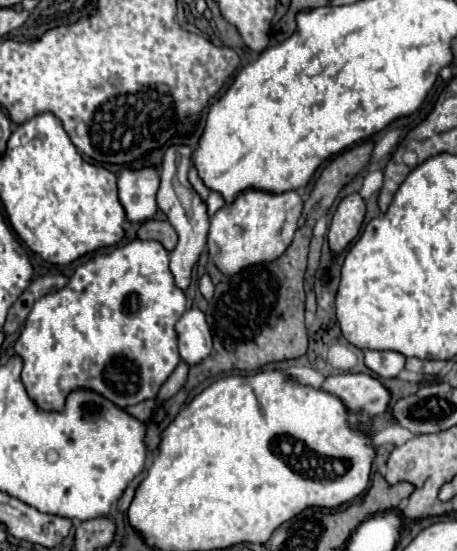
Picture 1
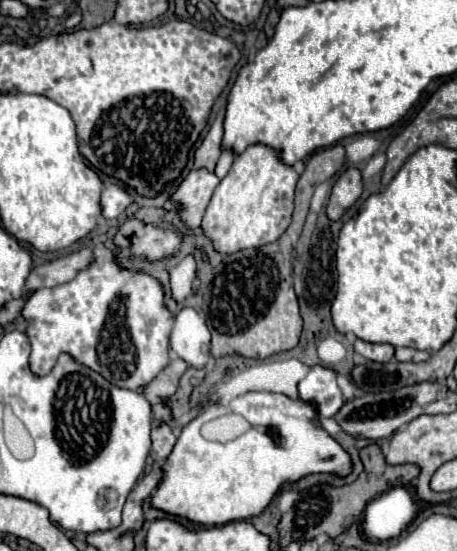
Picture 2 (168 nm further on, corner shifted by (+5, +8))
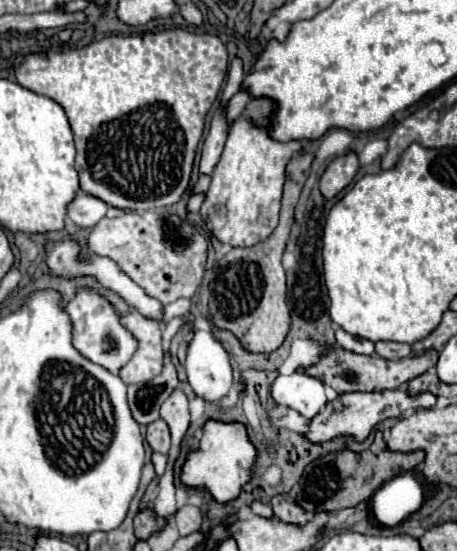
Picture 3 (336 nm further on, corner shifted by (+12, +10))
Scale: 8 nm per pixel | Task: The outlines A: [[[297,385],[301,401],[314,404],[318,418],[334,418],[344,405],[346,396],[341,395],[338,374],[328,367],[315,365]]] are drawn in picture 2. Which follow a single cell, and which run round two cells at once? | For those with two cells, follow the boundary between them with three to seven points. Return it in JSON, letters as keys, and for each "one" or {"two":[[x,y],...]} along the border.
{"A":"one"}

